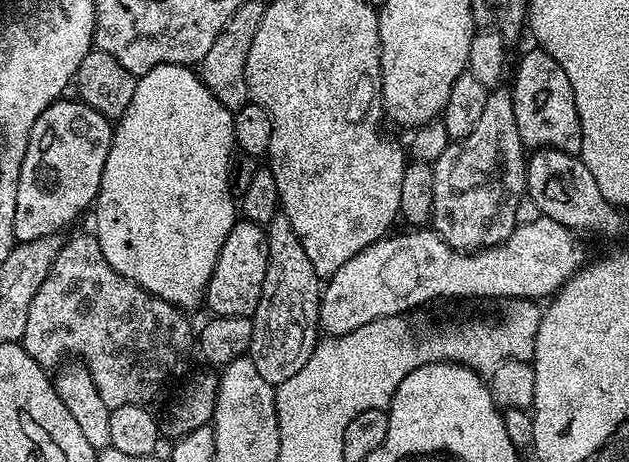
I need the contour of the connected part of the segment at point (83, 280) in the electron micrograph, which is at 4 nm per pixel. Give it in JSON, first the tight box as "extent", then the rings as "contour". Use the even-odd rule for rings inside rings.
{"extent":[20,232,195,410],"contour":[[[89,232],[62,244],[55,263],[51,263],[51,271],[47,271],[47,279],[43,279],[43,287],[39,287],[35,299],[31,299],[27,331],[21,336],[20,344],[46,371],[56,370],[69,358],[88,367],[99,397],[110,410],[128,405],[148,406],[153,403],[149,401],[155,400],[161,388],[184,367],[189,348],[192,345],[194,348],[195,329],[189,326],[185,317],[188,316],[176,305],[159,299],[159,295],[151,295],[151,291],[119,275],[119,271],[107,263],[107,255],[103,255],[97,236]]]}

